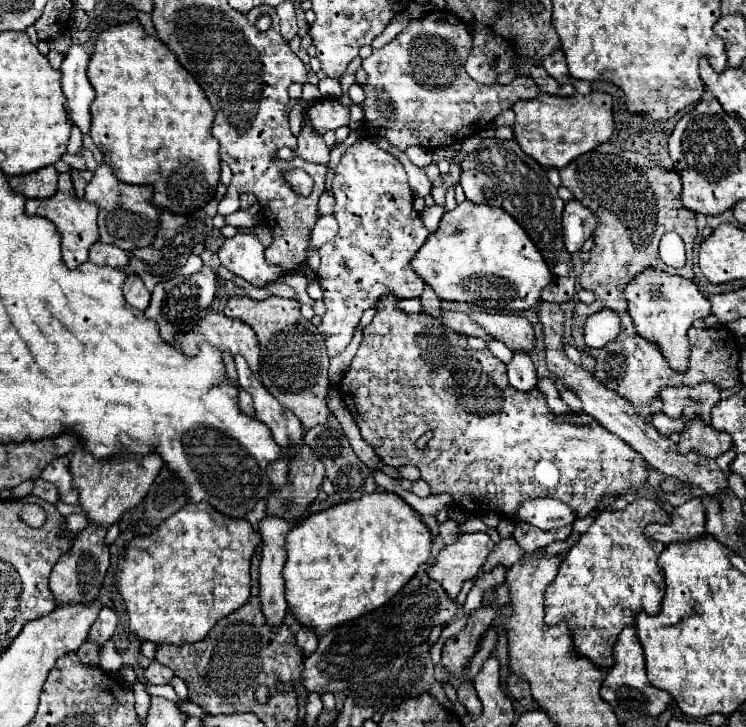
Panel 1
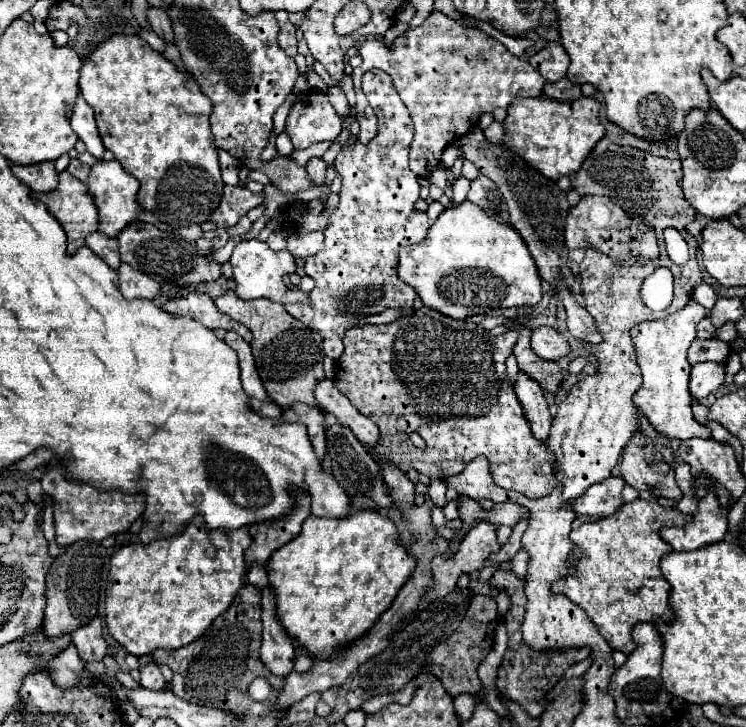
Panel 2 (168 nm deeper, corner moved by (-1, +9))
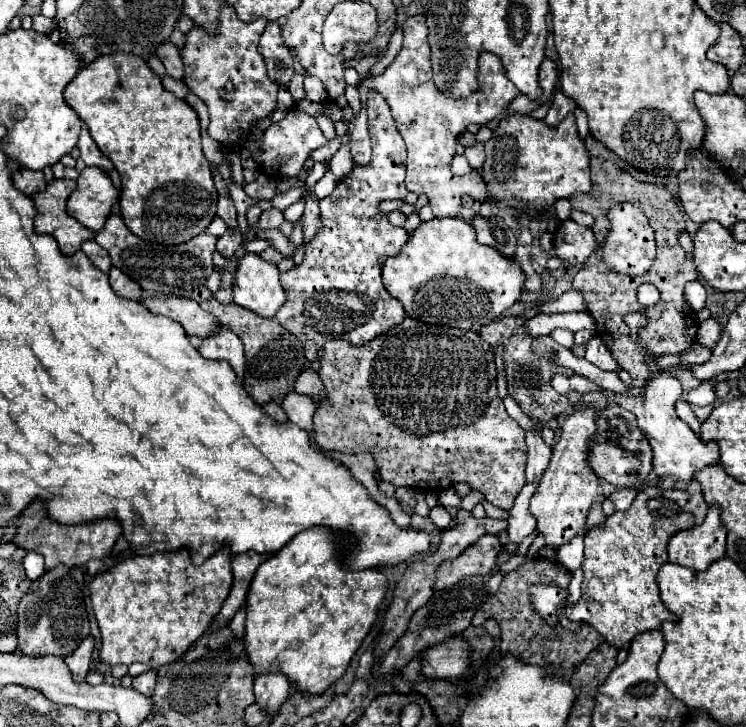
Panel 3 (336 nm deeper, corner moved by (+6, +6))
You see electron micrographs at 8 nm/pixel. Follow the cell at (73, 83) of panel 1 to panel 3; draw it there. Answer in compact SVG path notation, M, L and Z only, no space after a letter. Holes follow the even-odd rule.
M82 127L80 141L78 141L78 149L80 149L80 153L82 153L80 157L82 157L82 161L86 163L86 167L100 167L100 169L104 169L106 173L112 171L112 161L108 161L108 157L104 157L104 155L100 153L100 149L96 147L96 143L94 143L94 139L90 137L90 133L88 133L86 127Z

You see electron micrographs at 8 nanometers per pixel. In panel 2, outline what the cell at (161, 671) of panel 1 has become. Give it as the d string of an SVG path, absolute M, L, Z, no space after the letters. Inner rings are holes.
M149 662L149 664L141 666L139 672L141 672L139 684L141 684L143 688L151 688L151 690L161 690L161 688L165 688L167 682L165 682L165 678L163 678L163 674L161 674L161 670L159 670L159 666L157 666L155 662Z

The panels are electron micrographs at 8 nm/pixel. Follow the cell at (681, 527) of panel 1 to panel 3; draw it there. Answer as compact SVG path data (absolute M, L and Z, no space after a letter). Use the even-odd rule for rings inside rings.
M712 505L706 521L688 531L676 533L668 543L670 561L694 571L708 569L726 553L726 529L720 521L720 507Z

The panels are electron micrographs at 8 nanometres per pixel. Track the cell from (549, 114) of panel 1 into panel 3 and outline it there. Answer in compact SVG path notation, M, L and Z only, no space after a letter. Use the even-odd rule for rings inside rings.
M570 113L558 127L548 127L544 121L512 115L500 121L492 139L484 143L486 161L482 165L482 181L488 189L488 199L500 209L514 207L522 211L550 209L558 199L570 199L576 193L590 193L590 165L584 141L578 137L576 119Z

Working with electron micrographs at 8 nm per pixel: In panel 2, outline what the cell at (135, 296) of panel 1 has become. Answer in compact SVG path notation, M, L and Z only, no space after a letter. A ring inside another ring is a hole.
M121 264L119 290L127 300L137 300L137 298L151 300L159 292L159 282L155 282L151 276L143 274L127 264Z

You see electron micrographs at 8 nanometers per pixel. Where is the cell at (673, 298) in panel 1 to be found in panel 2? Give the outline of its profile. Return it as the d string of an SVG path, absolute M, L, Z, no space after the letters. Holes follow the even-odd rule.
M691 298L687 306L679 312L669 314L661 320L641 322L631 330L633 344L637 348L637 360L643 372L643 386L635 394L635 404L647 416L655 430L663 432L667 438L711 438L711 430L699 424L691 412L691 394L689 394L689 370L691 364L687 360L687 350L697 336L697 324L705 318L705 308Z

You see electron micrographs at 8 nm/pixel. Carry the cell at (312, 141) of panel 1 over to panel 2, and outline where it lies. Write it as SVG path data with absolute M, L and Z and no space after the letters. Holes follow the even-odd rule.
M311 158L309 162L307 162L307 172L309 172L309 176L311 176L311 180L319 186L319 184L323 184L323 178L325 178L325 168L327 168L327 164L325 164L325 160L323 158Z

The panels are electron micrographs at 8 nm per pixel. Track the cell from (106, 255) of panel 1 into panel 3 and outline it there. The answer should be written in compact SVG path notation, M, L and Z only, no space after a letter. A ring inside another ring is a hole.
M84 241L82 245L82 251L86 253L86 257L102 271L102 273L108 273L112 263L110 263L110 255L106 249L102 249L96 241Z

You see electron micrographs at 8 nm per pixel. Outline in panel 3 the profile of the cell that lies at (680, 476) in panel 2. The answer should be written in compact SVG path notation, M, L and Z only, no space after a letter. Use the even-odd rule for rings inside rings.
M696 479L688 485L688 495L690 495L690 501L688 501L688 505L686 505L686 511L694 513L696 523L702 523L704 517L706 517L706 513L708 513L708 503L704 501L700 483L698 483Z

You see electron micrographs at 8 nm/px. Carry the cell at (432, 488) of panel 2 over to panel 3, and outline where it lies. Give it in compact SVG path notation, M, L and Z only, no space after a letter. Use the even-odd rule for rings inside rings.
M438 505L436 509L430 511L430 519L432 519L432 523L434 523L438 529L446 529L446 527L450 525L450 521L452 521L450 513L448 513L442 505Z

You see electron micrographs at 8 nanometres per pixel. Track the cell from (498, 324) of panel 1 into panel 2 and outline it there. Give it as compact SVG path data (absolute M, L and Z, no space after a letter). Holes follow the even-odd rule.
M551 326L531 330L531 350L545 360L555 360L569 354L569 342Z

